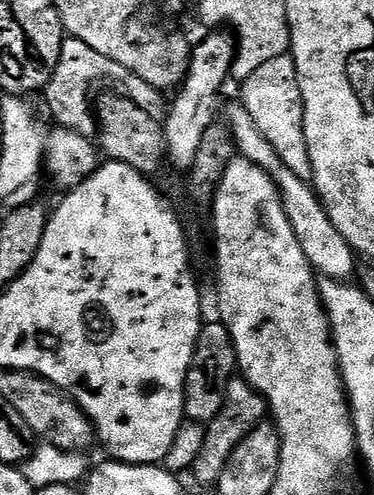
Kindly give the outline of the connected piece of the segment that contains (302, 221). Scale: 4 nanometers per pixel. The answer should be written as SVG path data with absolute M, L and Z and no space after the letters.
M242 102L229 106L226 123L232 132L237 153L254 162L262 170L266 170L266 174L270 174L272 181L280 189L280 200L290 218L290 226L294 226L294 234L313 269L327 279L349 281L356 268L356 260L358 261L355 249L351 248L338 228L330 221L330 216L324 208L324 203L317 196L315 187L309 181L298 178L298 174L294 174L294 170L290 170L290 166L286 166L282 158L278 158L274 146L266 142L262 130L258 130L254 118L250 118L250 110L246 110Z

